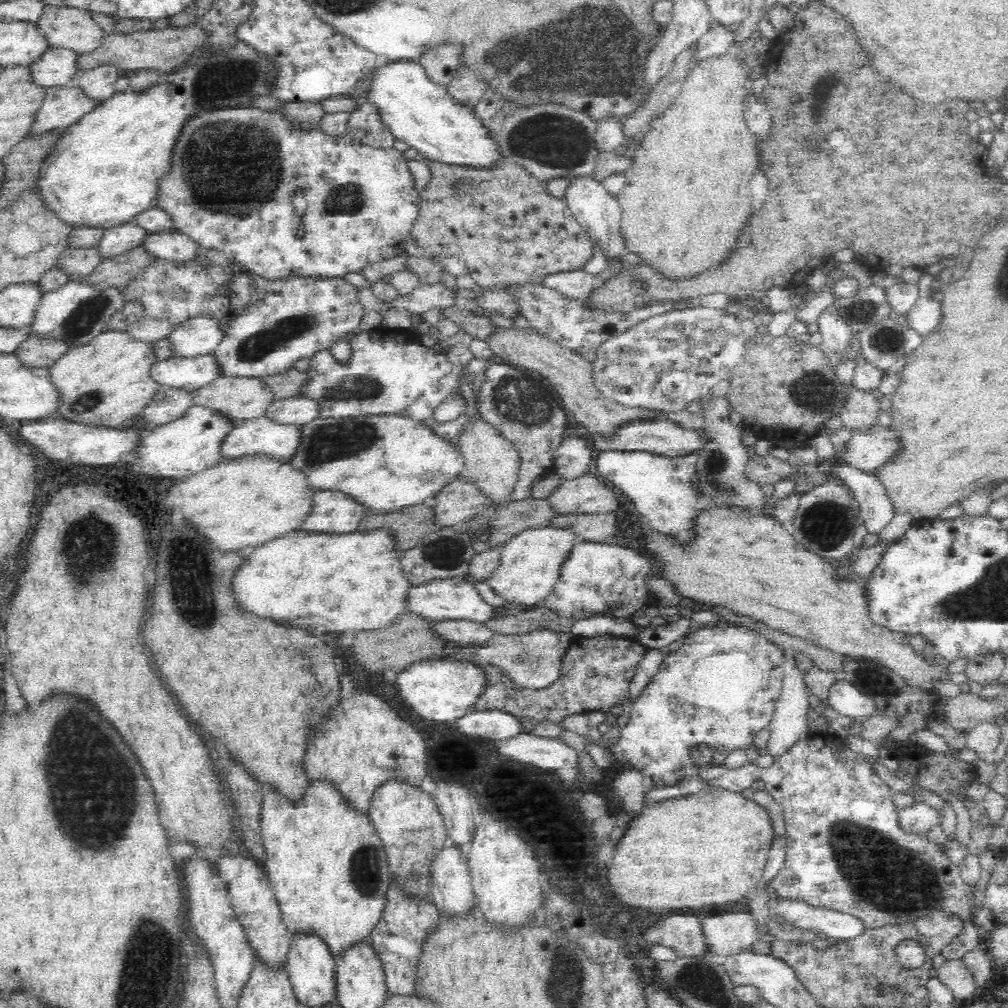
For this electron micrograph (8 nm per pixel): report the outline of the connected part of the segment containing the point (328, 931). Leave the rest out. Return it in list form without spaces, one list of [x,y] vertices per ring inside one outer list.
[[[321,777],[320,780],[312,780],[310,788],[306,790],[306,796],[302,796],[298,802],[290,802],[286,796],[282,796],[278,788],[274,784],[266,784],[262,794],[262,804],[260,804],[260,828],[263,840],[263,847],[266,853],[266,858],[262,862],[262,867],[270,881],[271,889],[274,891],[277,898],[284,924],[287,929],[294,932],[315,932],[316,935],[324,938],[328,942],[328,949],[331,950],[332,955],[336,956],[338,953],[344,952],[348,949],[353,941],[362,941],[370,939],[372,928],[376,926],[376,922],[380,920],[382,910],[386,900],[386,892],[388,884],[391,880],[391,870],[387,861],[387,856],[382,844],[379,832],[376,830],[374,824],[369,819],[368,812],[360,812],[354,805],[350,805],[347,797],[335,787],[334,781],[328,780],[327,777]]]

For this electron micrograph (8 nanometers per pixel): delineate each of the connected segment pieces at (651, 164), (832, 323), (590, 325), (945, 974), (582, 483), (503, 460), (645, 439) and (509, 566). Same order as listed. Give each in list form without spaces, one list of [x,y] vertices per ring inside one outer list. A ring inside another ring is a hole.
[[[734,49],[728,50],[724,55],[720,56],[710,56],[709,58],[706,58],[704,60],[698,60],[695,62],[695,65],[690,69],[690,72],[688,73],[688,76],[686,76],[686,80],[684,81],[684,85],[682,85],[682,88],[680,89],[680,92],[678,93],[678,96],[670,102],[670,106],[660,114],[660,118],[656,118],[655,120],[652,120],[650,122],[650,132],[645,132],[644,136],[642,137],[639,146],[636,150],[633,151],[633,161],[631,164],[631,167],[626,170],[625,173],[622,175],[625,178],[625,181],[623,183],[623,187],[619,190],[617,193],[617,199],[620,203],[620,206],[622,207],[621,212],[621,231],[623,234],[623,237],[626,241],[627,250],[629,250],[630,253],[639,255],[642,258],[642,262],[645,262],[646,264],[650,264],[650,267],[654,267],[654,269],[658,269],[658,271],[663,272],[663,274],[667,274],[667,276],[670,277],[686,277],[688,275],[696,275],[697,273],[700,273],[704,269],[712,268],[712,266],[717,266],[721,262],[724,262],[726,260],[726,257],[729,256],[729,253],[732,252],[733,246],[736,245],[736,232],[740,232],[740,228],[742,228],[742,222],[744,220],[748,220],[748,214],[750,214],[750,194],[748,194],[748,182],[750,182],[750,178],[754,176],[754,174],[757,172],[758,168],[758,158],[759,156],[759,145],[760,142],[758,142],[757,138],[755,136],[752,136],[752,133],[749,131],[748,126],[746,125],[746,102],[747,102],[747,96],[752,95],[751,90],[751,82],[748,79],[748,76],[750,76],[750,68],[746,66],[742,66],[742,62],[740,61],[740,54],[738,51]]]
[[[830,305],[823,310],[819,316],[819,330],[822,335],[821,348],[825,353],[836,352],[846,359],[850,352],[850,339],[854,337],[854,332],[850,326],[844,322],[844,319]]]
[[[534,283],[521,285],[518,295],[519,304],[522,304],[523,316],[534,328],[534,331],[547,335],[560,346],[571,348],[589,362],[593,362],[598,347],[608,339],[626,332],[651,316],[674,311],[674,301],[664,300],[639,304],[630,312],[604,312],[591,308],[590,302],[563,297],[554,289]]]
[[[962,959],[946,960],[937,972],[938,980],[952,991],[955,999],[965,1002],[976,992],[978,986],[974,981],[974,975],[968,971]]]
[[[595,471],[587,473],[585,476],[580,476],[578,479],[565,480],[561,486],[556,488],[556,492],[552,494],[550,503],[559,514],[616,514],[620,508],[620,500],[618,500],[618,494],[606,488],[606,481],[600,479]]]
[[[474,418],[463,428],[455,443],[460,453],[464,454],[465,470],[460,478],[475,482],[484,490],[484,494],[492,497],[498,506],[506,504],[514,491],[520,470],[520,454],[515,444],[508,440],[495,425],[486,420]]]
[[[669,418],[652,419],[651,421],[636,421],[628,423],[626,427],[619,428],[618,435],[614,439],[602,439],[597,436],[590,436],[590,446],[596,453],[601,451],[628,451],[628,452],[649,452],[654,455],[666,458],[680,458],[682,456],[695,455],[696,451],[704,450],[708,444],[708,437],[703,429],[684,429],[676,425]]]
[[[541,527],[524,530],[512,537],[502,546],[501,559],[496,570],[486,581],[496,595],[507,603],[539,606],[553,592],[554,585],[560,578],[563,562],[574,548],[576,534],[570,529]]]

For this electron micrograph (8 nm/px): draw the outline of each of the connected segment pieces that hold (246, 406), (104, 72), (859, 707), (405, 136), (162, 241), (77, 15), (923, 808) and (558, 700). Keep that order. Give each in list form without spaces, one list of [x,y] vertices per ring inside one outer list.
[[[220,376],[210,384],[190,391],[193,404],[213,408],[236,422],[259,417],[277,399],[260,378]]]
[[[111,64],[97,65],[80,73],[77,84],[94,100],[101,103],[114,96],[114,83],[121,75],[121,71]]]
[[[840,677],[828,694],[828,704],[842,717],[852,718],[863,722],[865,718],[878,716],[875,700],[862,694],[853,684]]]
[[[391,61],[375,68],[372,74],[366,98],[382,111],[382,121],[388,125],[396,141],[416,148],[430,161],[456,167],[493,169],[505,159],[503,149],[491,136],[490,129],[480,121],[474,105],[460,104],[447,91],[447,85],[428,77],[418,62]]]
[[[176,230],[148,234],[142,245],[158,259],[180,262],[181,264],[196,261],[198,249],[200,249],[200,246],[190,240],[189,236]]]
[[[46,5],[37,22],[50,47],[72,49],[80,55],[100,48],[107,36],[83,9]]]
[[[925,802],[899,809],[899,825],[904,832],[927,833],[942,822],[942,814]]]
[[[609,634],[590,638],[575,637],[565,651],[559,679],[539,691],[518,687],[504,671],[484,665],[488,671],[486,689],[479,696],[474,710],[503,710],[522,722],[526,733],[530,733],[536,724],[544,720],[560,723],[565,716],[574,713],[586,714],[596,710],[608,712],[614,704],[628,702],[630,681],[647,649],[636,640]]]

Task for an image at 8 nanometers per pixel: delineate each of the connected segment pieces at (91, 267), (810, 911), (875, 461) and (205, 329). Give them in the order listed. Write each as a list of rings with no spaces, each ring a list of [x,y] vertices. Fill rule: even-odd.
[[[99,244],[90,248],[65,248],[55,265],[66,274],[75,277],[89,277],[102,264],[104,257],[100,254]]]
[[[778,896],[772,902],[777,916],[791,920],[795,926],[812,930],[831,942],[851,940],[860,936],[867,928],[863,920],[836,910],[820,910],[802,901]]]
[[[874,427],[869,431],[854,431],[841,462],[878,478],[878,470],[888,461],[898,460],[902,450],[901,436],[891,427]]]
[[[194,316],[175,324],[168,339],[173,349],[173,356],[194,357],[215,352],[224,333],[218,326],[217,318]]]

